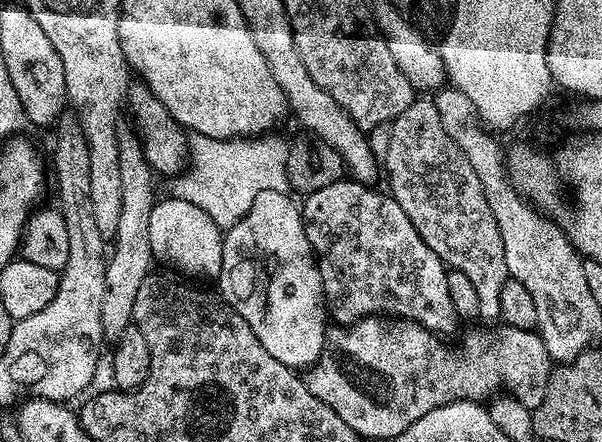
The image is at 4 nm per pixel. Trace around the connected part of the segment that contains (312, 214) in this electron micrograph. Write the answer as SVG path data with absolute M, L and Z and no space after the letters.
M345 178L303 197L304 229L320 270L327 315L331 319L333 316L336 319L333 321L340 326L357 324L365 316L413 320L437 336L448 338L458 325L454 302L450 302L450 289L446 287L449 269L419 237L395 198L378 189Z

